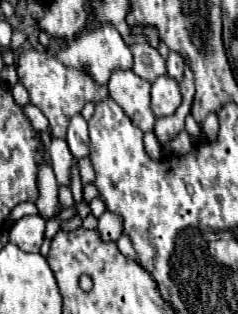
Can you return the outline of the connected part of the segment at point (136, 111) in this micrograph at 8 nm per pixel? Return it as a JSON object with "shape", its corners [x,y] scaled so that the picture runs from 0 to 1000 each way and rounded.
{"shape":[[[483,223],[458,248],[458,306],[601,420],[634,420],[651,369],[626,338],[634,268],[584,248],[559,223]]]}

